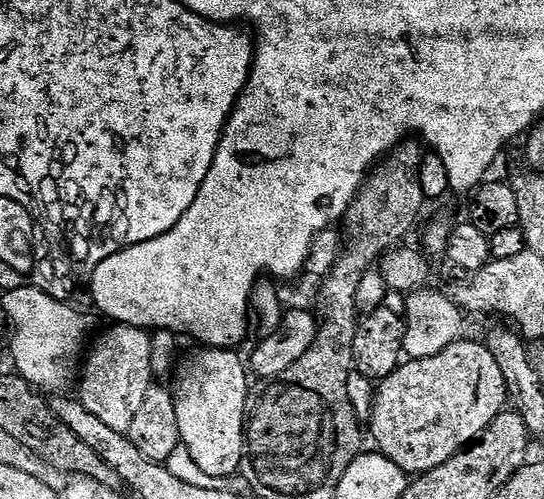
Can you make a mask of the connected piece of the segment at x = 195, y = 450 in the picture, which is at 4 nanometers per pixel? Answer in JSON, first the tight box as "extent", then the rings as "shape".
{"extent":[172,347,249,479],"shape":[[[199,347],[186,355],[175,369],[175,385],[172,386],[174,406],[177,407],[177,423],[183,447],[193,456],[193,461],[205,475],[213,478],[229,479],[237,470],[246,454],[246,418],[249,411],[249,371],[246,364],[233,352],[233,349]]]}

